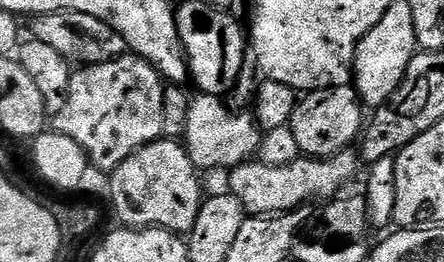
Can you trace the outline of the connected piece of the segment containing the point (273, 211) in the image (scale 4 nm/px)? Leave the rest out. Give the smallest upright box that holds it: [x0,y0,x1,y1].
[229,149,362,216]

